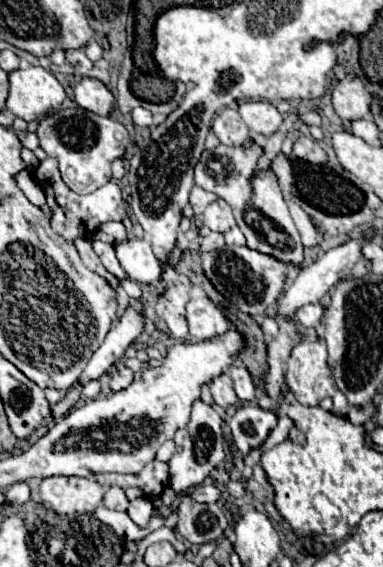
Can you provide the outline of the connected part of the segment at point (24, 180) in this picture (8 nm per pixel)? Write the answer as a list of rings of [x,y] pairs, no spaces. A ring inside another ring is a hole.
[[[23,170],[17,178],[17,184],[19,188],[23,190],[23,194],[29,198],[29,202],[33,202],[35,206],[39,206],[47,218],[51,218],[51,210],[47,206],[47,200],[45,200],[45,194],[43,194],[43,188],[39,186],[37,178],[29,172],[29,170]]]

